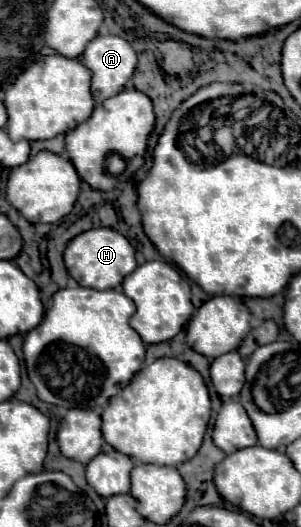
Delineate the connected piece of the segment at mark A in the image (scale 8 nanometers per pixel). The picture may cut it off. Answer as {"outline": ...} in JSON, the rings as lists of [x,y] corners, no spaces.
{"outline":[[[98,35],[82,53],[84,65],[92,71],[92,95],[96,103],[118,95],[132,77],[138,57],[132,45],[118,35]]]}

